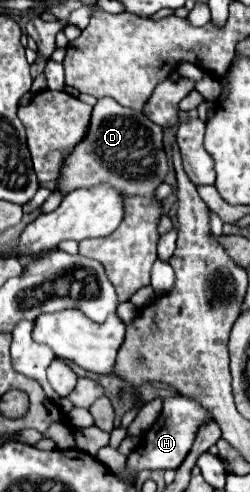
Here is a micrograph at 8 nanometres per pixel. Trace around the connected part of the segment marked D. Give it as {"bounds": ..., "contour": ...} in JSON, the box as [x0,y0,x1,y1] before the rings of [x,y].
{"bounds":[56,96,168,302],"contour":[[[108,96],[96,102],[84,138],[64,158],[60,168],[56,192],[62,196],[74,188],[94,188],[98,184],[112,184],[124,196],[122,224],[106,238],[80,242],[80,254],[104,266],[120,302],[126,302],[136,290],[150,284],[150,270],[156,262],[160,238],[158,220],[162,216],[162,204],[154,198],[154,192],[166,174],[168,158],[162,146],[162,126],[148,120],[142,112],[120,106]]]}

